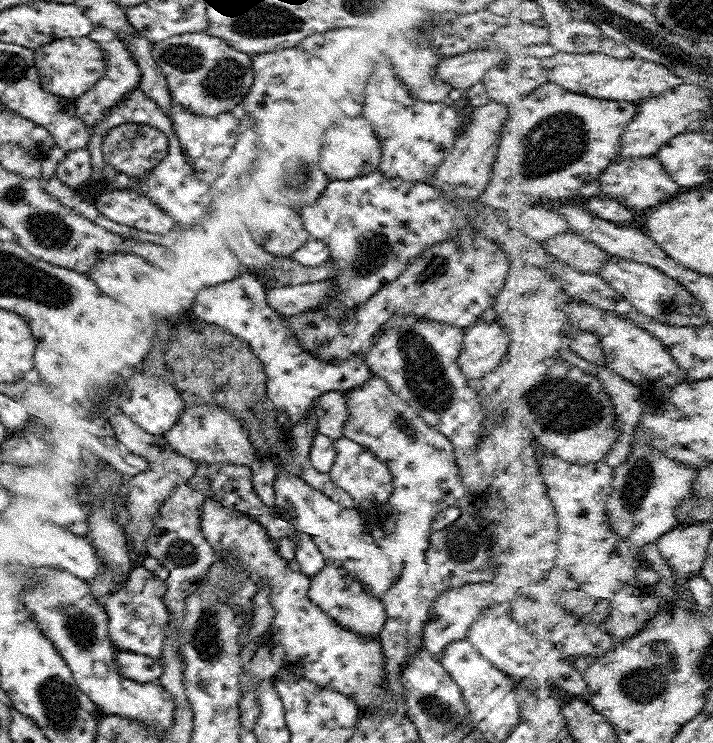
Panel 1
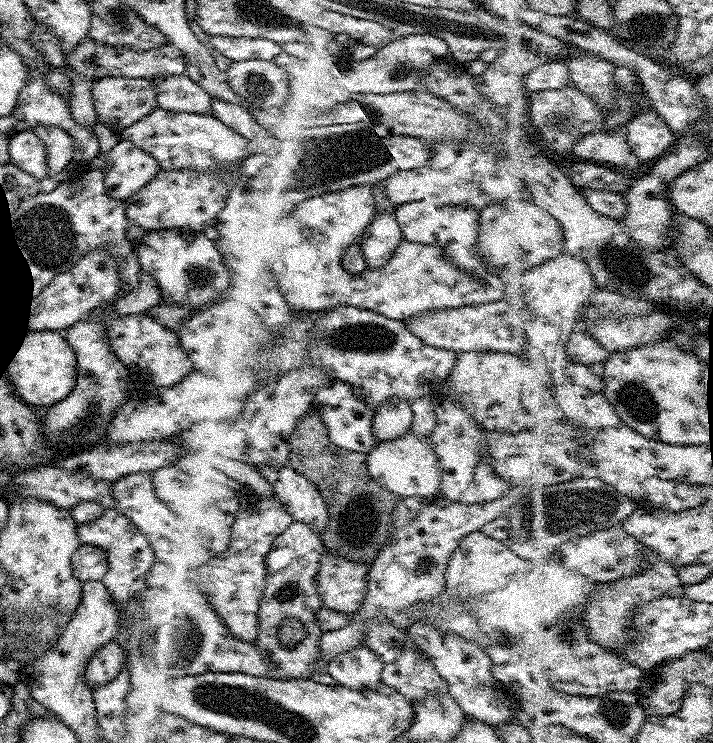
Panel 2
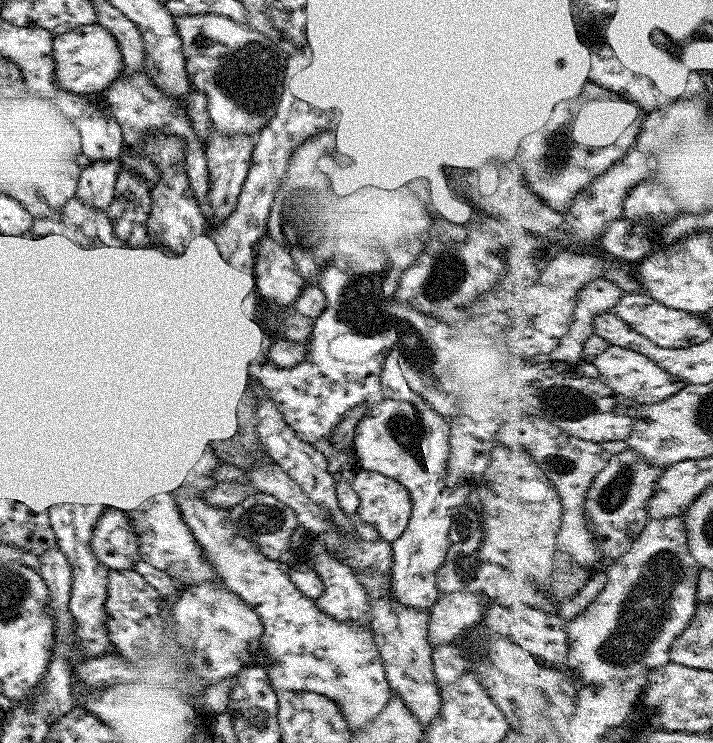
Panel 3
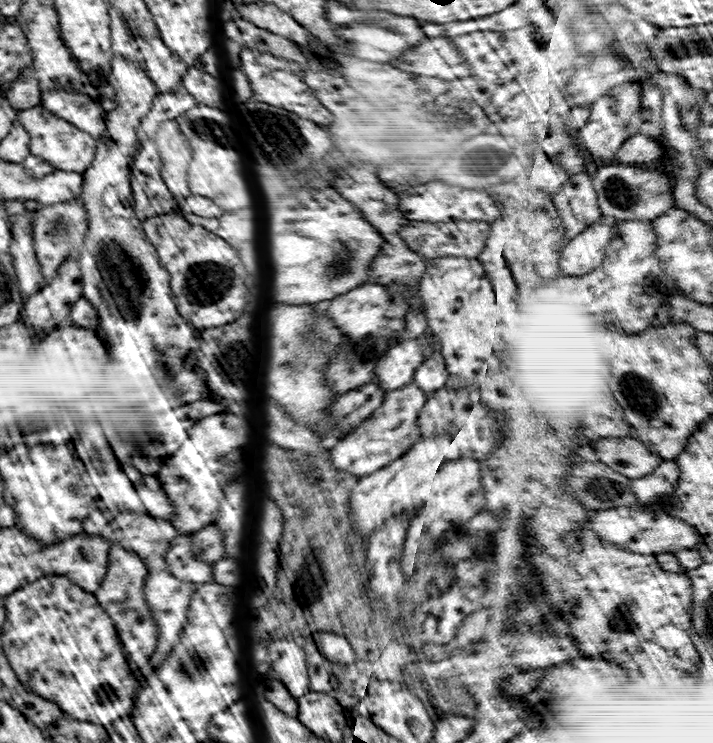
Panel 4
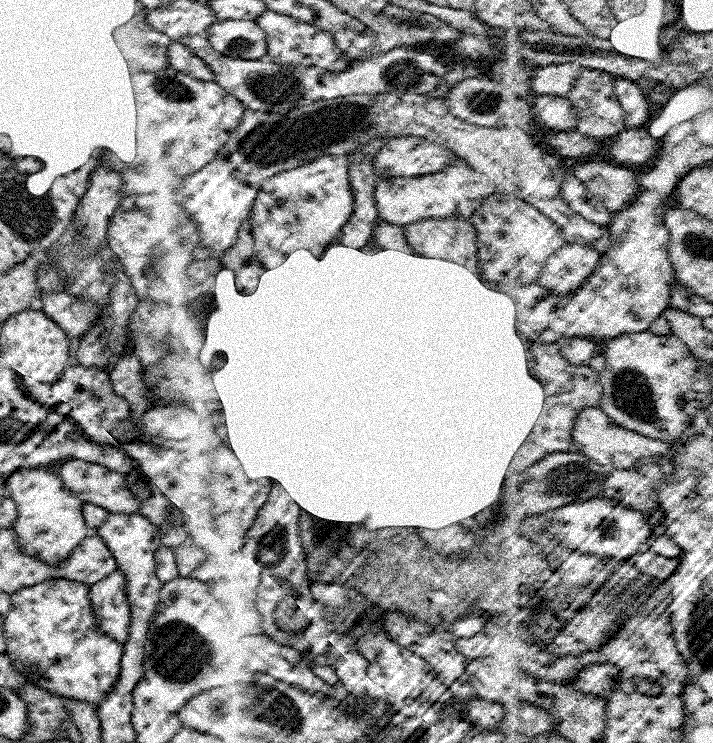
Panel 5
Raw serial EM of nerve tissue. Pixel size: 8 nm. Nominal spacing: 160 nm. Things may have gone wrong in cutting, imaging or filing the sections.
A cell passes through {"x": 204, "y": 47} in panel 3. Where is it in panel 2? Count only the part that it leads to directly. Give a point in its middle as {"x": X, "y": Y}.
{"x": 259, "y": 83}

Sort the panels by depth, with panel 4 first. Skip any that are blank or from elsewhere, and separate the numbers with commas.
4, 5, 2, 1, 3

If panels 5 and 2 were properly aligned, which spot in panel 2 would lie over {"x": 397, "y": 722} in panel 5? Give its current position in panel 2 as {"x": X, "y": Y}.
{"x": 401, "y": 727}

